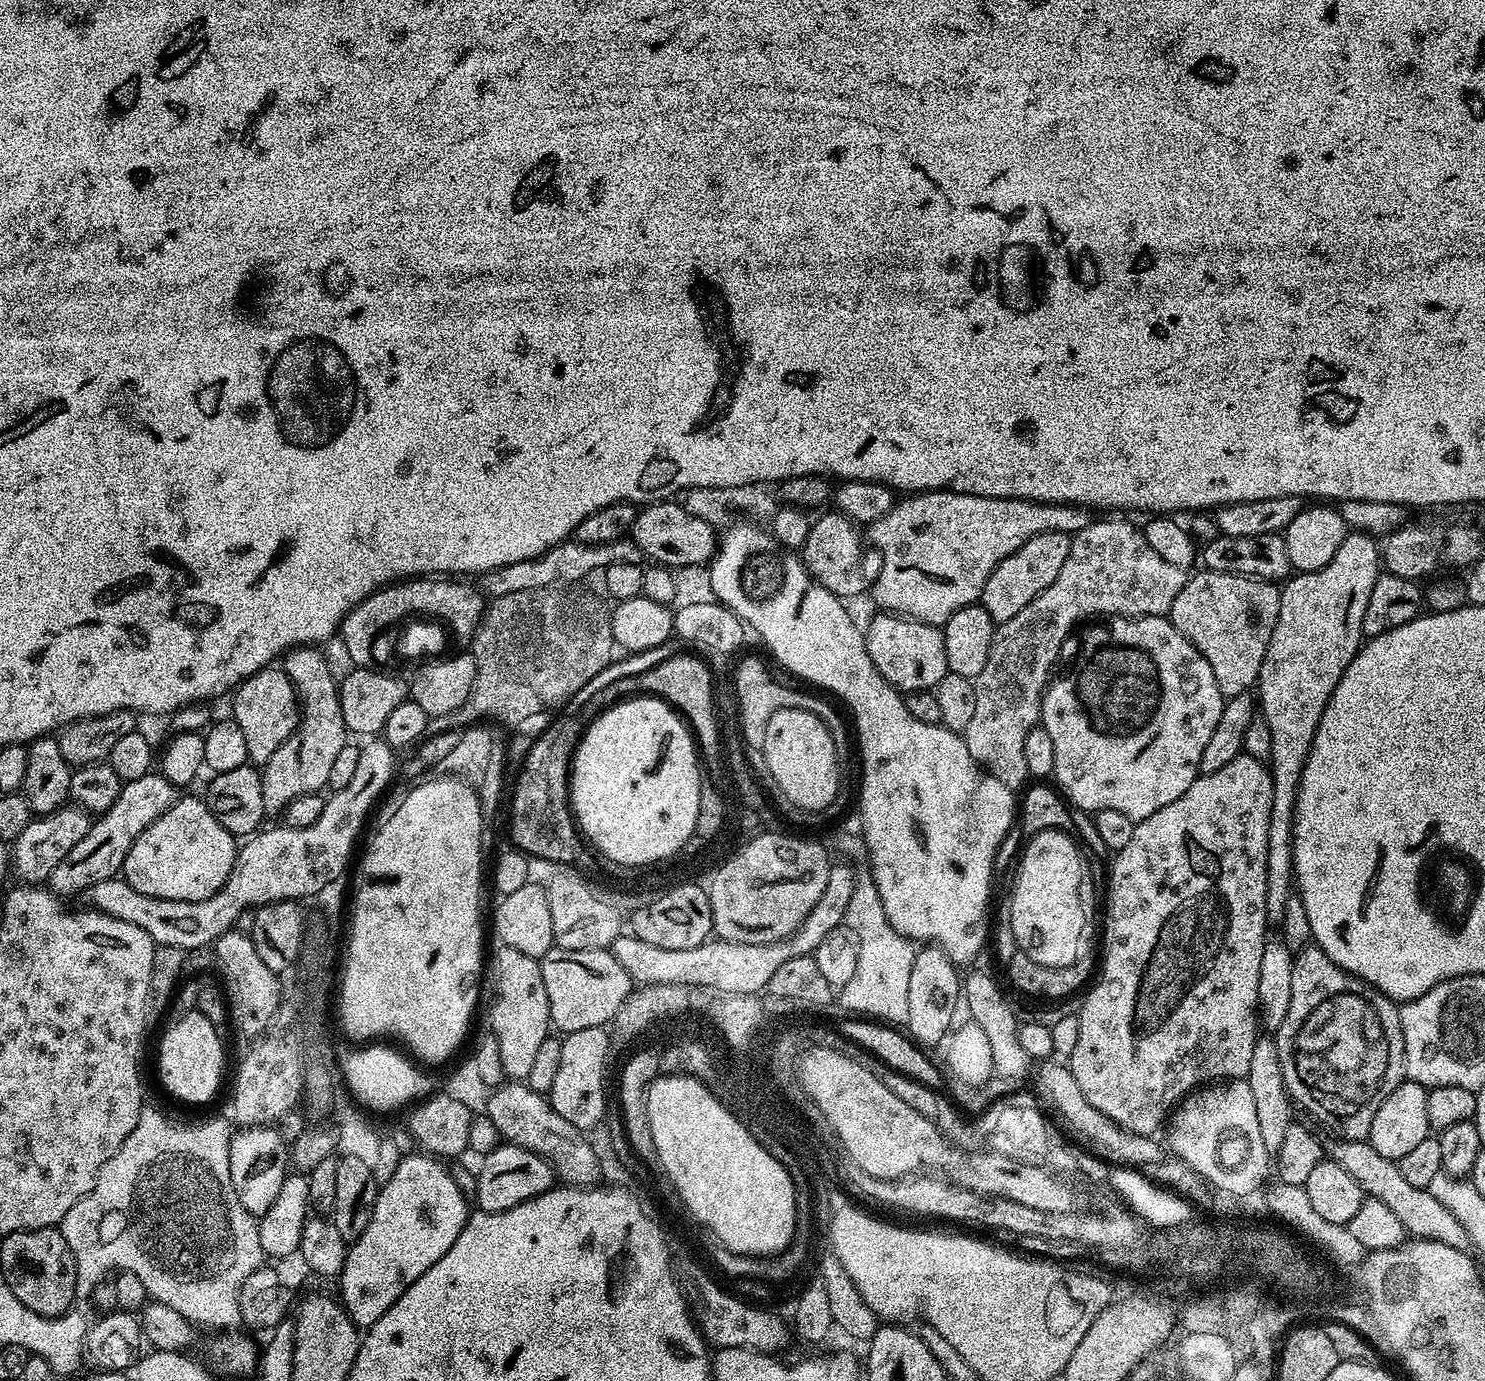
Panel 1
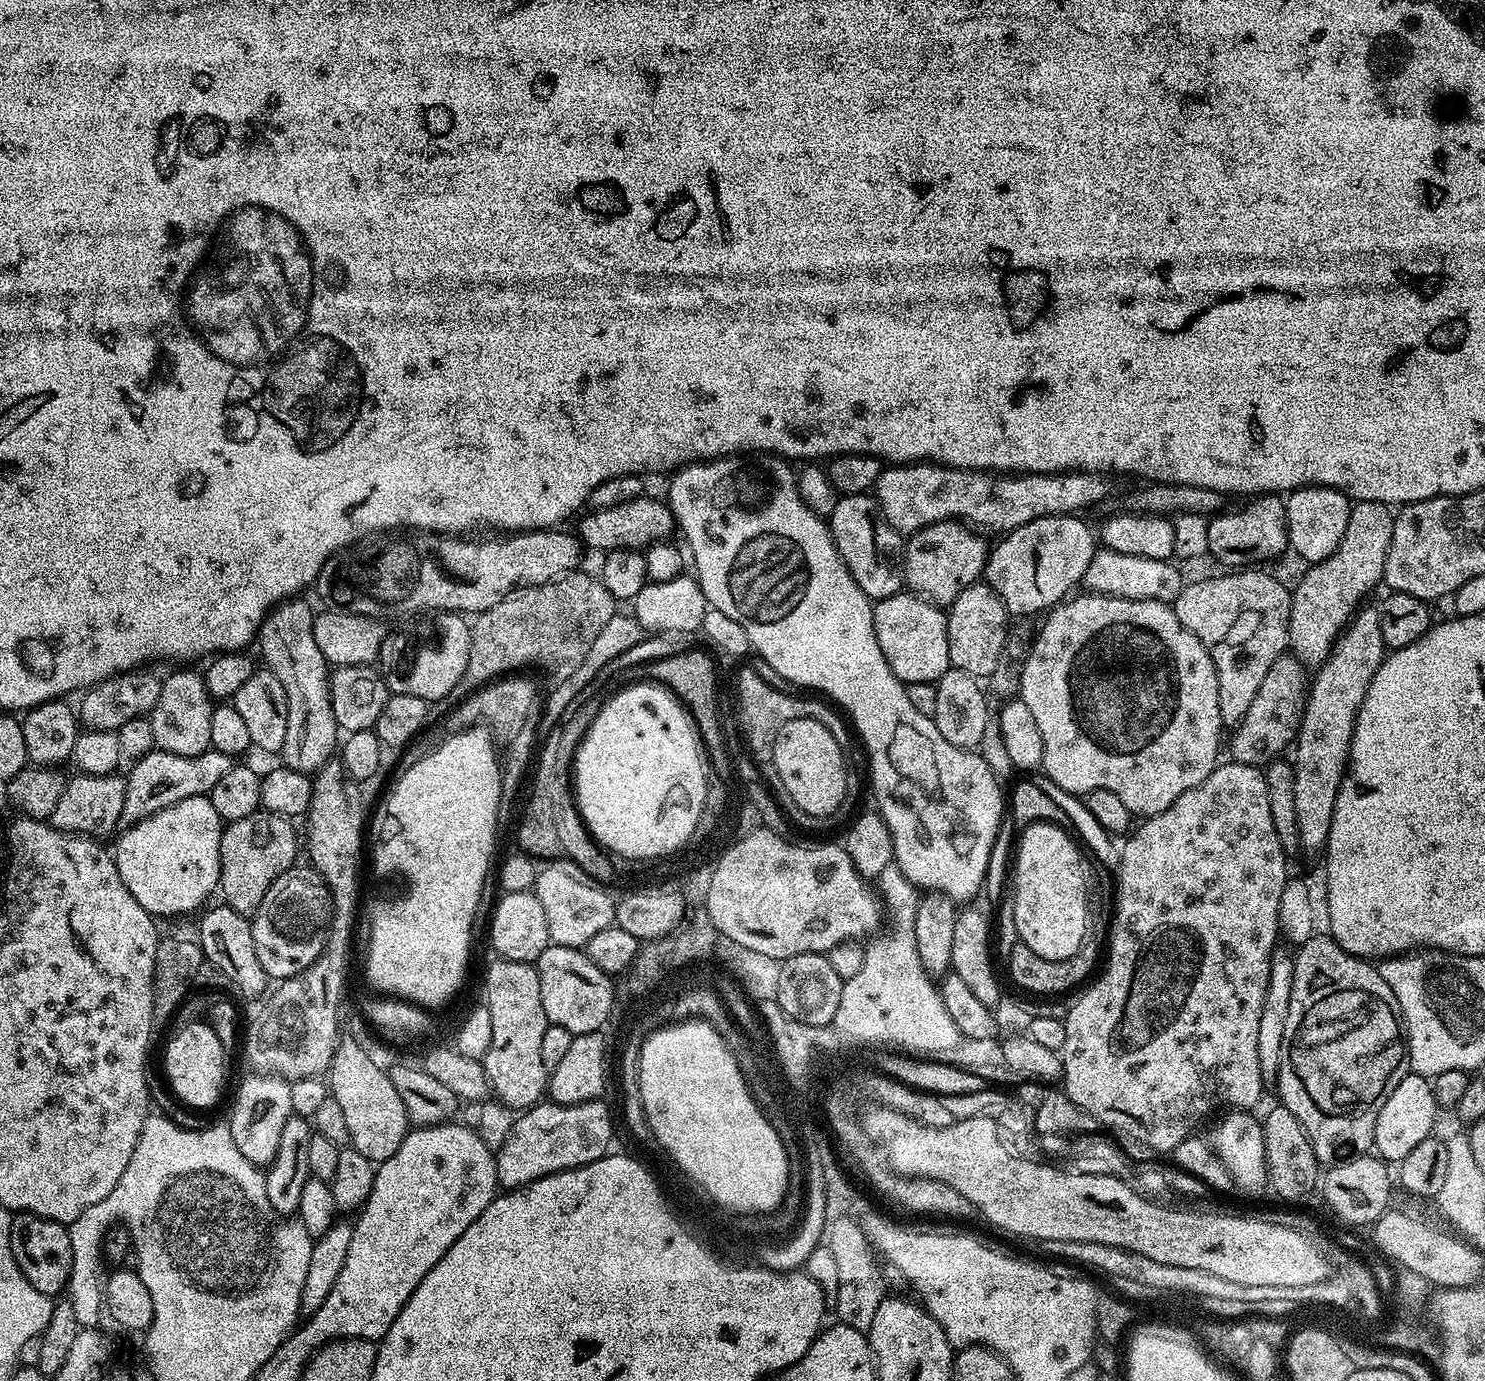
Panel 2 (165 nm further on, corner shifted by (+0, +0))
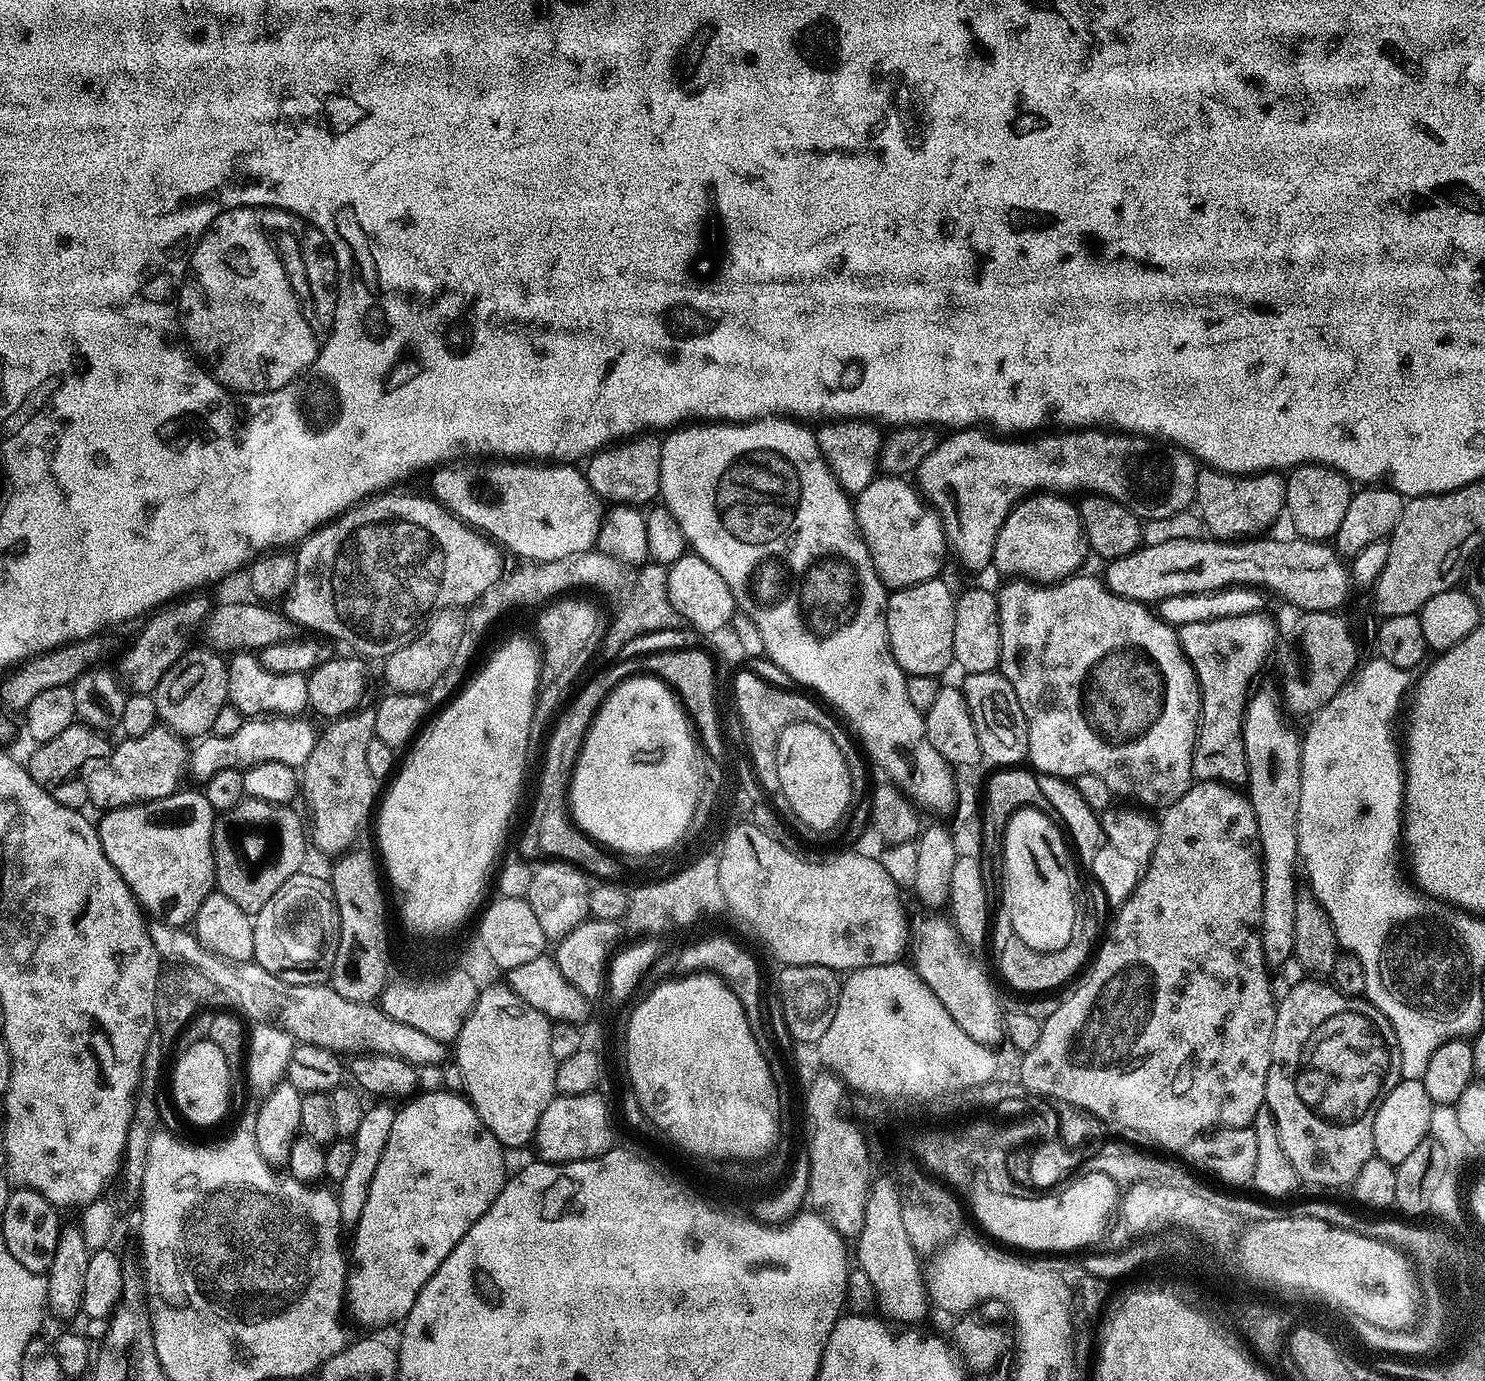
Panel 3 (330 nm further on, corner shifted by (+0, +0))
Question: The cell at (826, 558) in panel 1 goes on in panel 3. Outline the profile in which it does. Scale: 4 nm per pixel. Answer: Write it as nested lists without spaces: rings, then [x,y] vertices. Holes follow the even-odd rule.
[[[880,474],[870,482],[870,486],[866,486],[866,490],[857,492],[854,496],[856,525],[860,531],[860,537],[866,542],[868,553],[874,562],[876,577],[889,590],[909,588],[918,582],[937,579],[944,568],[944,552],[946,556],[944,527],[940,524],[935,512],[922,499],[919,491],[908,483],[907,479],[899,476]]]

